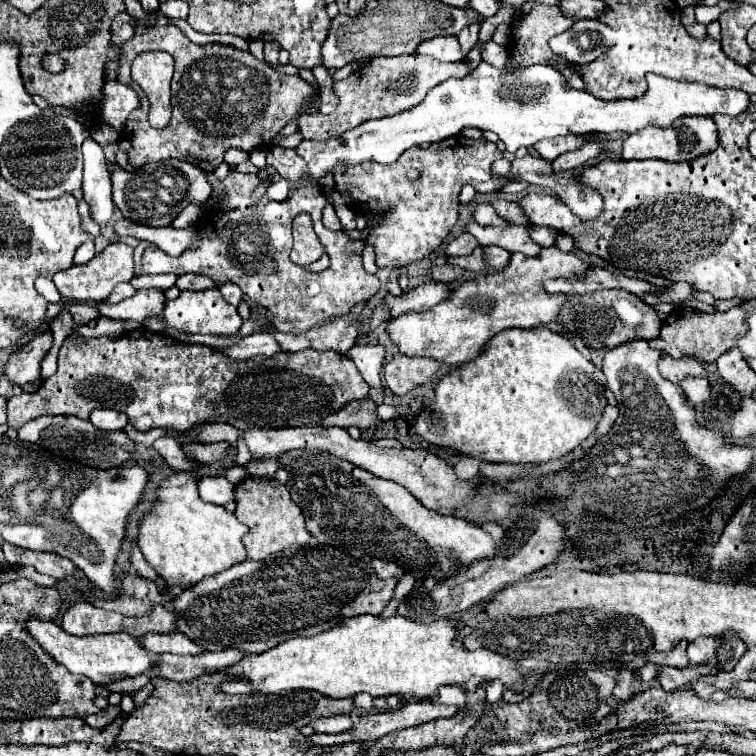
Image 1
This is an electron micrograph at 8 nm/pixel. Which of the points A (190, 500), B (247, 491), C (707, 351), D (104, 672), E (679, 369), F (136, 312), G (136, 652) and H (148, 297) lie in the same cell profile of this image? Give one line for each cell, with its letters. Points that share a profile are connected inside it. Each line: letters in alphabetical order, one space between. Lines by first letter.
A
B
C
D G
E
F H

